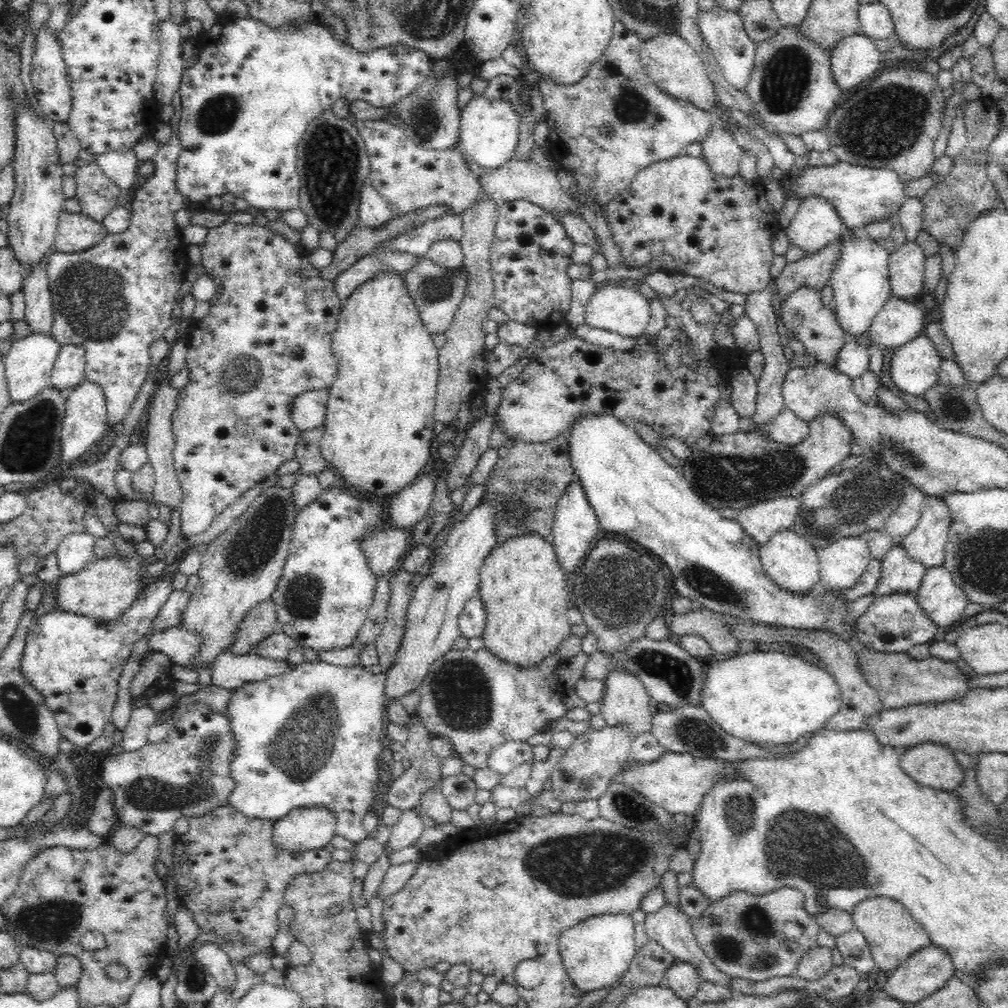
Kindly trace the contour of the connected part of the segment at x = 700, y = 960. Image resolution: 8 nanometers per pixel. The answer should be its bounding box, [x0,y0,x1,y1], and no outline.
[644,903,729,987]

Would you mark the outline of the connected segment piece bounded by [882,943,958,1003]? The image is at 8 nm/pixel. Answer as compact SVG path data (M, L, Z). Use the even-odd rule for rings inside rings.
M936 944L916 950L906 960L903 960L893 971L888 973L887 982L882 990L902 1002L917 1003L924 997L942 988L950 978L957 975L952 962L952 955Z

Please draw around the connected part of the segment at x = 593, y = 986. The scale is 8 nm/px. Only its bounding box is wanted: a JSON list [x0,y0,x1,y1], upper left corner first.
[559,914,637,993]

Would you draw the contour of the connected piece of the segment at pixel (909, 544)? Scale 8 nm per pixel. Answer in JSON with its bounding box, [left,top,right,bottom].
[900,494,952,567]

